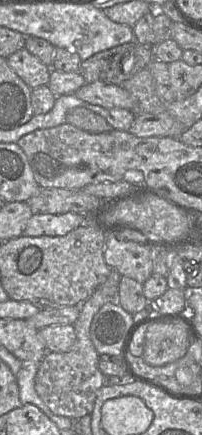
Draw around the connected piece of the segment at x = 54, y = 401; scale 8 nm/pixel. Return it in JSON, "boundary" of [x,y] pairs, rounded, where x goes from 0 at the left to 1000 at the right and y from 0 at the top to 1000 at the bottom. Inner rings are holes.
{"boundary":[[[550,621],[540,637],[396,701],[396,722],[366,754],[376,782],[332,809],[233,809],[193,832],[173,897],[248,945],[292,956],[391,963],[446,954],[485,897],[515,887],[515,860],[490,848],[490,814],[446,775],[446,752],[485,713],[535,694],[574,694],[599,632]]]}

